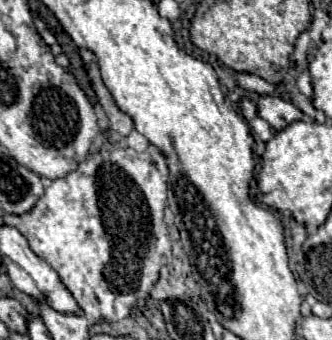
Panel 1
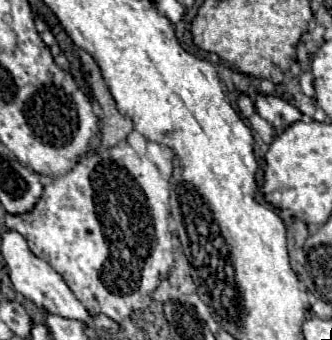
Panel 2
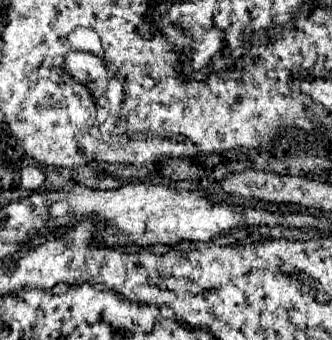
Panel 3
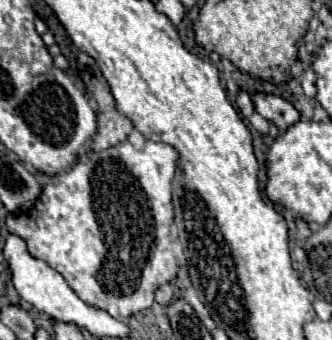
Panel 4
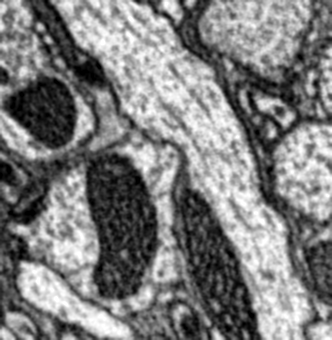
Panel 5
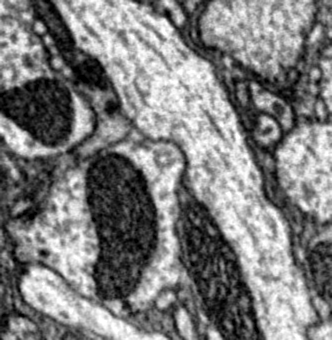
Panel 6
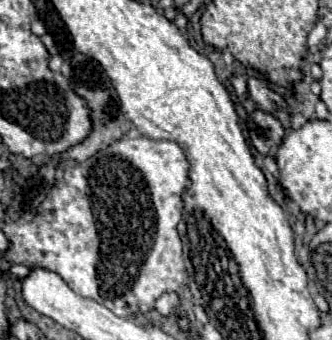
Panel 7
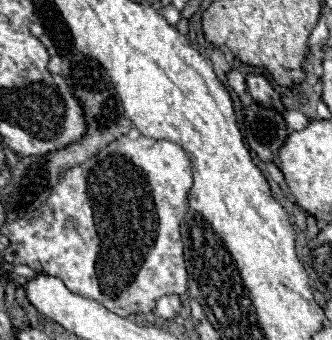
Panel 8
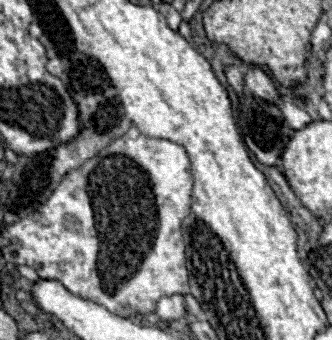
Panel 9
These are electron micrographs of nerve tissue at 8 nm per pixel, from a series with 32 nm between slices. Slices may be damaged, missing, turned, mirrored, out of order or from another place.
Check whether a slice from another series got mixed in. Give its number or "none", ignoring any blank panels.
3

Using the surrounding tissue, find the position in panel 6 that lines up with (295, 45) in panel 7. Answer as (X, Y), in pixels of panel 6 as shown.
(295, 45)

